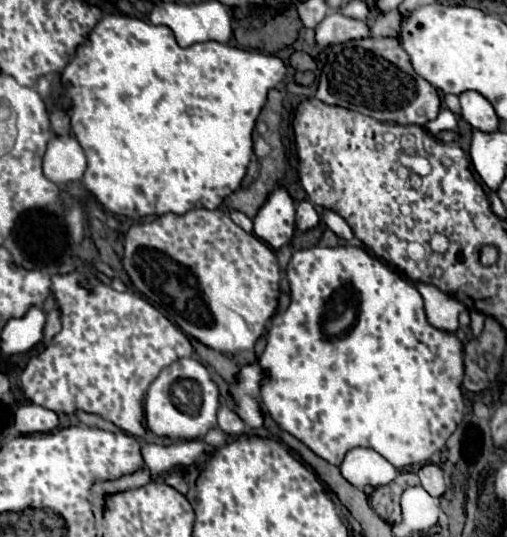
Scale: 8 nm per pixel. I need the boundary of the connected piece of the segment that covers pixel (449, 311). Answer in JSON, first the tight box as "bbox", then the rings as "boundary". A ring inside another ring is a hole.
{"bbox":[414,281,467,331],"boundary":[[[416,281],[414,285],[426,301],[428,321],[442,331],[456,331],[458,329],[458,313],[467,308],[457,299],[452,299],[446,293],[442,293],[434,285],[426,285],[420,281]]]}

